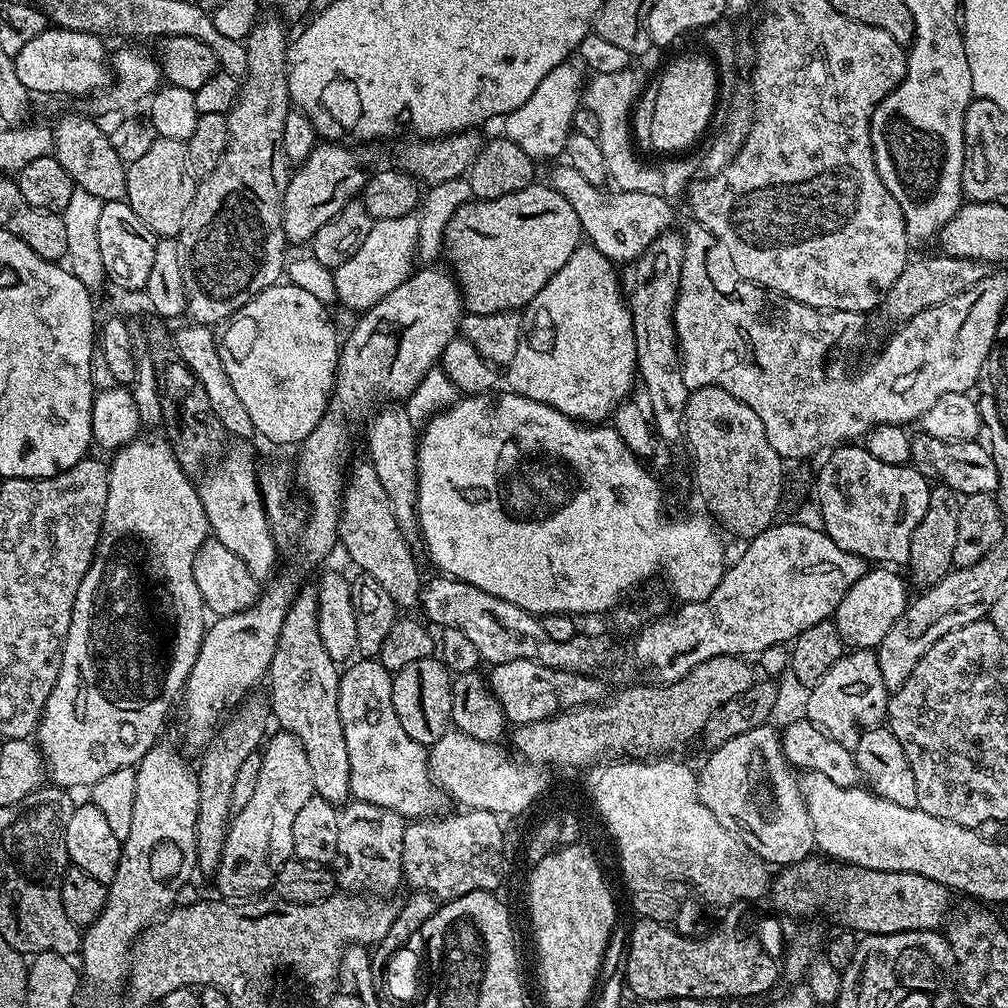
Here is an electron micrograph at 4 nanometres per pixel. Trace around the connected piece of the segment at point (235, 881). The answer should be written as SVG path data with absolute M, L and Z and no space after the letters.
M280 730L277 736L269 735L262 748L260 756L260 769L258 770L258 783L254 794L246 806L242 806L233 815L226 834L226 842L222 850L222 858L214 873L216 888L221 897L229 902L243 902L256 897L273 887L276 883L278 870L286 861L293 859L294 850L294 818L302 805L310 802L315 793L314 774L310 771L310 758L308 750L298 742L294 734Z

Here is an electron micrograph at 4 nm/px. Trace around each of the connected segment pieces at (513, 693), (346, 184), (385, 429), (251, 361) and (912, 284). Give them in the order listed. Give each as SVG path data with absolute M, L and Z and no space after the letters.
M515 660L491 665L490 687L496 701L502 706L504 719L509 725L533 724L559 716L562 710L581 708L584 704L597 703L605 695L604 688L592 674L567 672L542 666L533 660Z
M320 142L306 159L299 161L300 168L288 177L284 195L284 239L289 245L307 245L318 234L318 229L342 206L357 194L363 193L364 183L373 171L376 152L372 146L349 146L344 142Z
M396 402L385 404L388 405L380 413L377 411L367 421L367 424L369 424L368 452L366 452L366 456L367 459L372 461L374 470L378 470L378 482L382 482L382 486L386 489L386 498L390 498L390 510L394 514L394 522L398 522L398 530L402 530L402 534L408 544L416 546L422 540L420 519L416 513L416 495L418 494L418 482L416 481L418 425L410 422L410 417L406 414L404 406Z
M277 282L271 284L266 290L262 290L254 298L250 298L250 302L246 302L246 306L242 306L232 317L229 317L226 327L220 336L220 357L223 365L226 367L226 374L230 377L230 384L237 391L238 398L242 401L242 406L246 407L246 412L254 423L256 433L259 437L264 436L274 444L280 446L298 446L310 434L311 430L324 417L324 412L328 407L328 401L331 399L333 388L335 387L337 358L339 356L339 335L336 336L334 326L328 316L325 301L314 298L307 290L289 282Z
M924 256L921 260L909 259L908 265L894 278L894 286L884 292L882 309L895 322L903 322L922 314L930 306L938 306L946 302L946 298L954 298L954 294L962 294L974 282L982 282L989 274L989 265L983 260L971 260L970 258L958 258L957 256Z

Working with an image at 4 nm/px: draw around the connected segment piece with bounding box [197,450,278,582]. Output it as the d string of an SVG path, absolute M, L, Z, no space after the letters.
M246 451L230 452L205 471L199 481L197 492L203 510L206 511L211 535L246 562L256 581L266 582L275 573L278 549L269 530L265 506L261 500L260 488L257 486L258 468Z

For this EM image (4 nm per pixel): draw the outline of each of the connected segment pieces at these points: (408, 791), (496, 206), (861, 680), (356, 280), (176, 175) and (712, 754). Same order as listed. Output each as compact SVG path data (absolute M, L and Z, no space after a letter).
M376 658L357 659L341 671L338 686L338 714L344 727L346 754L350 762L350 793L357 801L385 807L386 810L392 810L402 817L424 818L441 811L439 808L442 793L432 781L428 769L428 748L414 742L414 738L410 738L410 734L402 730L402 722L398 722L398 714L394 714L392 678L393 673L385 670Z
M533 182L514 194L506 194L493 200L473 199L462 204L445 226L443 255L448 255L450 271L460 285L462 304L468 312L474 314L496 314L498 312L516 312L527 308L528 304L554 278L554 274L566 266L570 254L582 244L582 229L574 206L558 194L547 183Z
M853 649L845 653L809 692L805 717L824 729L839 745L853 750L862 733L881 725L887 717L890 694L882 682L873 649Z
M408 213L400 218L386 218L373 221L369 234L359 246L357 253L332 274L332 288L339 300L354 312L372 308L387 293L397 289L411 276L413 256L417 251L419 238L418 216Z
M159 138L142 158L129 163L127 169L126 199L134 214L150 226L157 238L179 237L198 183L187 143L174 138Z
M771 723L760 724L754 730L746 730L746 734L730 738L722 746L711 749L707 753L708 761L701 768L698 768L696 789L698 790L698 798L702 802L702 806L706 806L706 810L710 810L710 814L714 814L714 818L718 818L718 822L722 822L722 826L726 826L726 830L730 834L734 834L734 838L738 838L753 854L762 857L769 865L783 866L786 864L797 864L802 860L808 859L809 856L817 851L817 846L814 838L814 826L810 826L810 810L806 810L806 802L800 789L797 773L786 758L784 747L780 741L780 732L777 729L772 729L772 727Z

